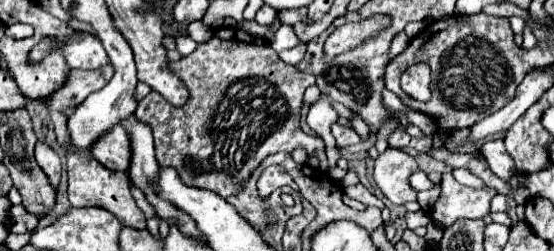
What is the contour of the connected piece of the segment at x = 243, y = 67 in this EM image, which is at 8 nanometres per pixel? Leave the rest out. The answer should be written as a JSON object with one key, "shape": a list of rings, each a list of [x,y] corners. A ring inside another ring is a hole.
{"shape":[[[216,29],[208,43],[198,45],[198,49],[176,63],[170,63],[170,69],[184,81],[190,89],[190,101],[184,107],[170,105],[160,93],[152,91],[146,95],[138,109],[136,119],[150,125],[156,147],[156,161],[162,167],[174,167],[188,187],[208,189],[220,197],[230,197],[242,183],[252,175],[252,171],[262,163],[264,157],[278,151],[294,151],[302,145],[308,153],[318,155],[322,169],[326,163],[326,149],[320,137],[310,137],[300,129],[300,109],[306,87],[314,85],[314,77],[302,75],[296,66],[286,65],[270,47],[266,39],[252,37],[242,29]]]}

